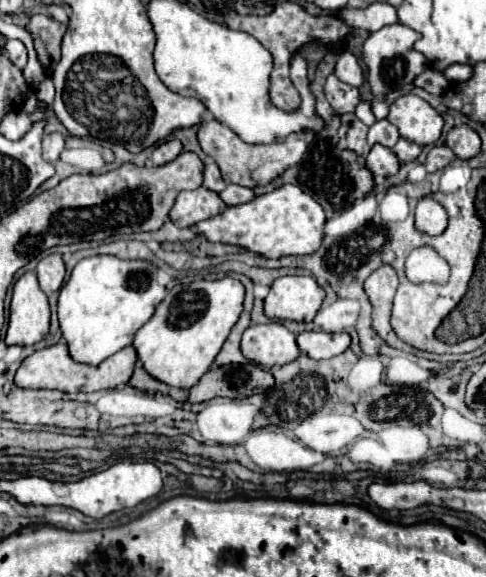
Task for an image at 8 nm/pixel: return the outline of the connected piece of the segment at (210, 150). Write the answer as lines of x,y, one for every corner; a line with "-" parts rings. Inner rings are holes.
215,119
205,121
199,127
199,145
209,157
215,159
215,163
221,169
223,181
249,187
249,189
257,185
267,185
275,177
279,177
285,169
297,165
305,155
309,143
313,141
313,137
315,135
311,131
301,131
301,135
289,135
289,139
285,139
285,143
279,143
279,145
247,145
237,137
237,133
233,133
227,125

